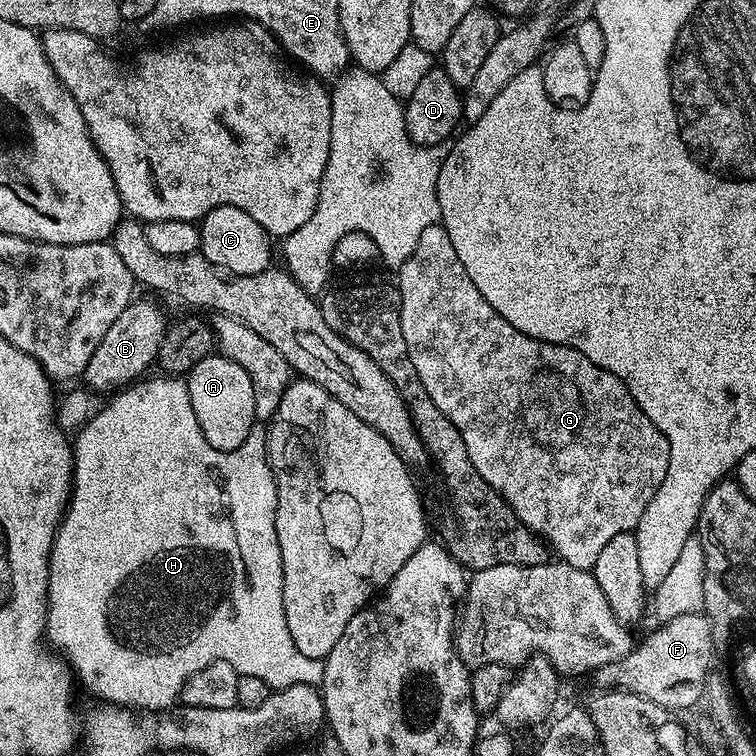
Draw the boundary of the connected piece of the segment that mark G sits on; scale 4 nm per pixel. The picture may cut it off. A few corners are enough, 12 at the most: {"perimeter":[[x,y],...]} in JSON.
{"perimeter":[[437,222],[402,338],[474,470],[561,561],[670,466],[628,387],[522,334]]}

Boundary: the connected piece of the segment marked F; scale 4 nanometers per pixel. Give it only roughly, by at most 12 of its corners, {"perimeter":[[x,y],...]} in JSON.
{"perimeter":[[678,614],[594,669],[669,710],[705,699],[711,623]]}

